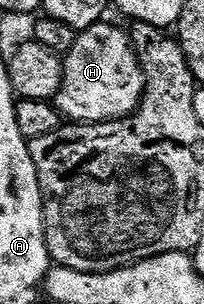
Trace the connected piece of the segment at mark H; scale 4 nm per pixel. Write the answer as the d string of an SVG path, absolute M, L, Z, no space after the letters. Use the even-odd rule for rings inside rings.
M98 23L89 29L80 30L71 51L64 54L65 74L55 98L55 108L62 118L70 122L94 125L100 121L118 121L131 116L141 106L141 96L145 94L145 72L141 70L133 43L124 28L116 29L113 25L105 24Z

